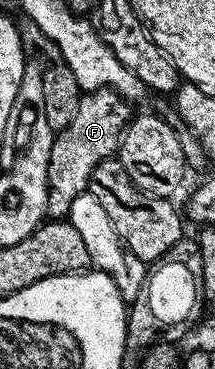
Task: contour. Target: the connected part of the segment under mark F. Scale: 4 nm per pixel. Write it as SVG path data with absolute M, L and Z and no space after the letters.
M100 88L94 92L86 92L79 102L79 111L75 113L71 126L67 126L63 131L56 133L51 146L51 158L47 162L47 186L49 193L47 194L46 213L53 218L68 217L71 210L71 202L75 202L75 198L79 198L79 194L83 194L89 187L89 179L95 170L95 166L99 166L99 162L110 159L121 147L121 136L125 133L125 126L131 119L130 101L125 100L115 90L110 88Z

